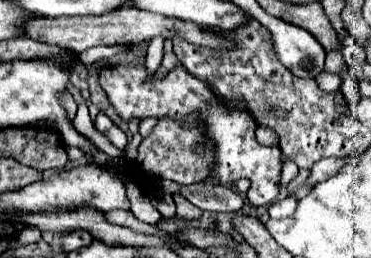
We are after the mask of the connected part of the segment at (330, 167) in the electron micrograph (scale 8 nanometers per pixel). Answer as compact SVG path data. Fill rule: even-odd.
M331 157L331 159L321 159L319 163L315 163L315 165L311 167L305 185L307 185L307 187L315 187L317 183L321 183L321 181L329 179L331 175L335 175L335 173L341 169L341 165L345 165L347 161L355 161L355 157L345 157L345 159L333 159L333 157Z

